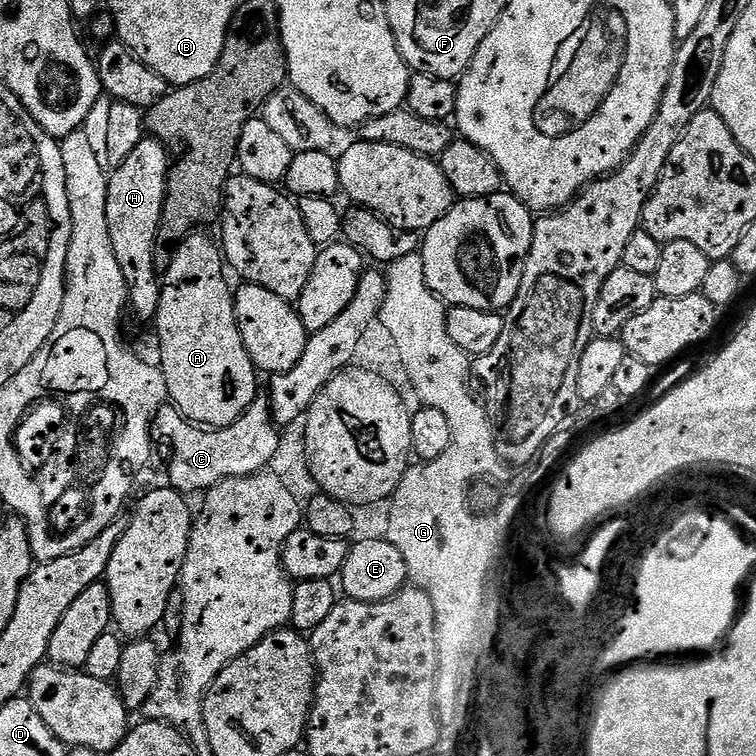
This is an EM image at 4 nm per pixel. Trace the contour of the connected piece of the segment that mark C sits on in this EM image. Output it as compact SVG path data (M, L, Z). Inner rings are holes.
M257 394L248 409L228 428L205 428L193 424L171 402L165 402L159 408L152 426L155 435L159 439L161 436L172 451L168 460L167 483L181 494L204 494L223 480L255 476L257 472L265 471L282 443L281 429L272 416L269 397L264 394Z

